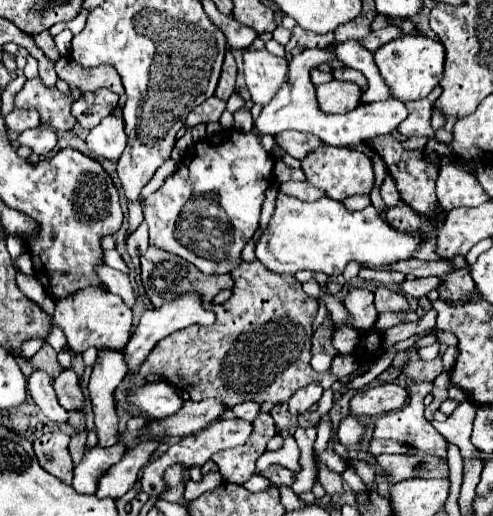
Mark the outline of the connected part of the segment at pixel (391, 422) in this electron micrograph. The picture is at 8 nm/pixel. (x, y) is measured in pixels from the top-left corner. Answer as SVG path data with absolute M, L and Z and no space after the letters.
M409 382L409 404L391 416L381 416L375 422L373 436L389 438L389 440L405 440L415 448L425 452L433 452L435 456L447 456L447 444L443 444L443 436L435 432L435 428L423 416L423 398L433 392L431 382Z

